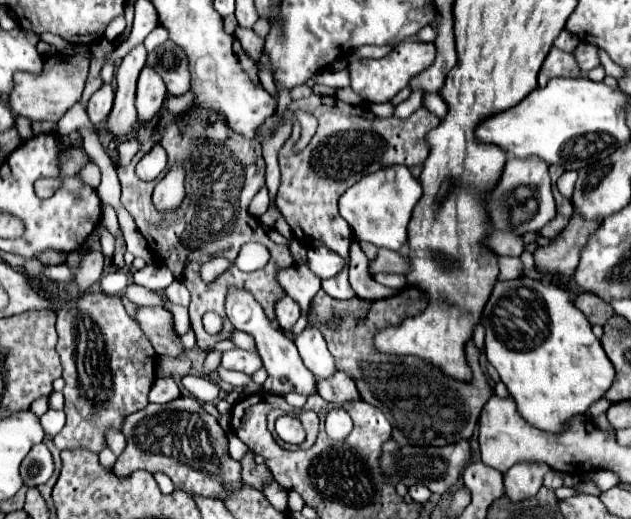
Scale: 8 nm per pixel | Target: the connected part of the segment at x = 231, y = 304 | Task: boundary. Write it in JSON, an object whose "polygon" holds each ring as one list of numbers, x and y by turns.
{"polygon":[[230,289,228,291,226,315,238,331,246,331,246,333,254,335,256,349,258,349,258,353,264,361,264,369,268,371,268,379,264,383,266,391,270,391,274,395,282,395,282,397,288,395,288,393,300,393,304,397,310,397,310,395,316,393,316,377,302,363,294,341,290,337,286,337,284,331,276,329,276,323,266,317,262,305,248,291,242,291,242,289]]}

